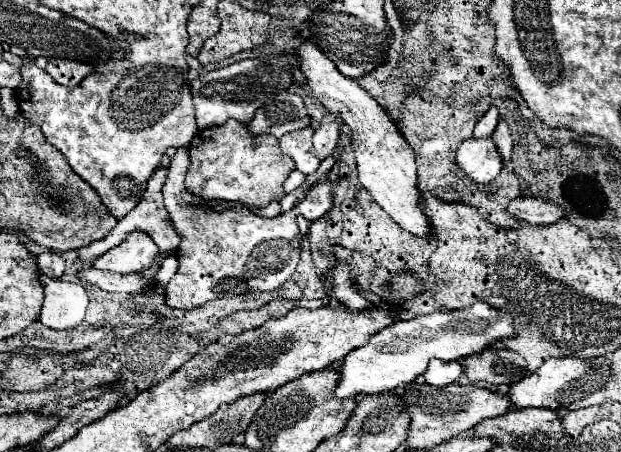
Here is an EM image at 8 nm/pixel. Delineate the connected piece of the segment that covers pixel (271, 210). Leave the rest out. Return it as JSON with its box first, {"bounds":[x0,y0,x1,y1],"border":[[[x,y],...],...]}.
{"bounds":[249,201,281,217],"border":[[[271,201],[267,207],[261,207],[261,209],[255,209],[255,207],[249,207],[255,215],[259,215],[259,217],[275,217],[275,215],[279,215],[281,211],[281,207],[279,207],[279,203],[277,201]]]}

